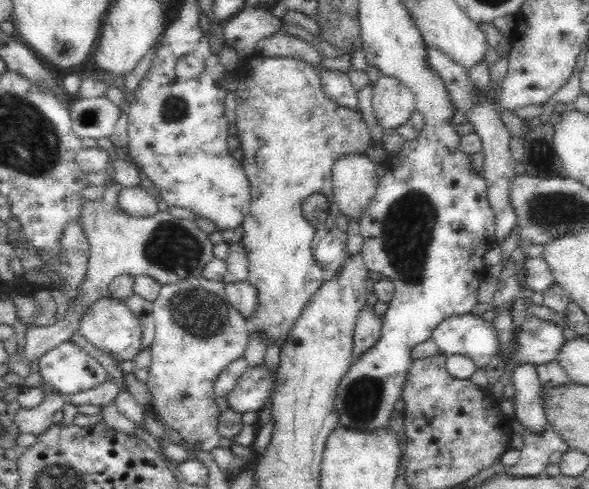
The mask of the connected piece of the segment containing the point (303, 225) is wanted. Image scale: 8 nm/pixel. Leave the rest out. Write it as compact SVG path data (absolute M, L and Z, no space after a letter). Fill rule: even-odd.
M261 55L243 58L236 70L236 80L236 136L240 139L240 148L244 152L244 158L240 163L251 188L249 211L242 221L242 241L249 260L248 282L255 286L257 292L257 307L250 320L250 326L259 328L266 342L283 344L307 302L325 281L324 269L318 266L312 252L317 230L304 217L302 202L316 192L322 194L329 206L326 229L335 228L339 210L333 197L332 167L343 156L366 154L366 149L371 144L371 136L362 116L352 110L342 109L326 97L320 69L300 58Z

